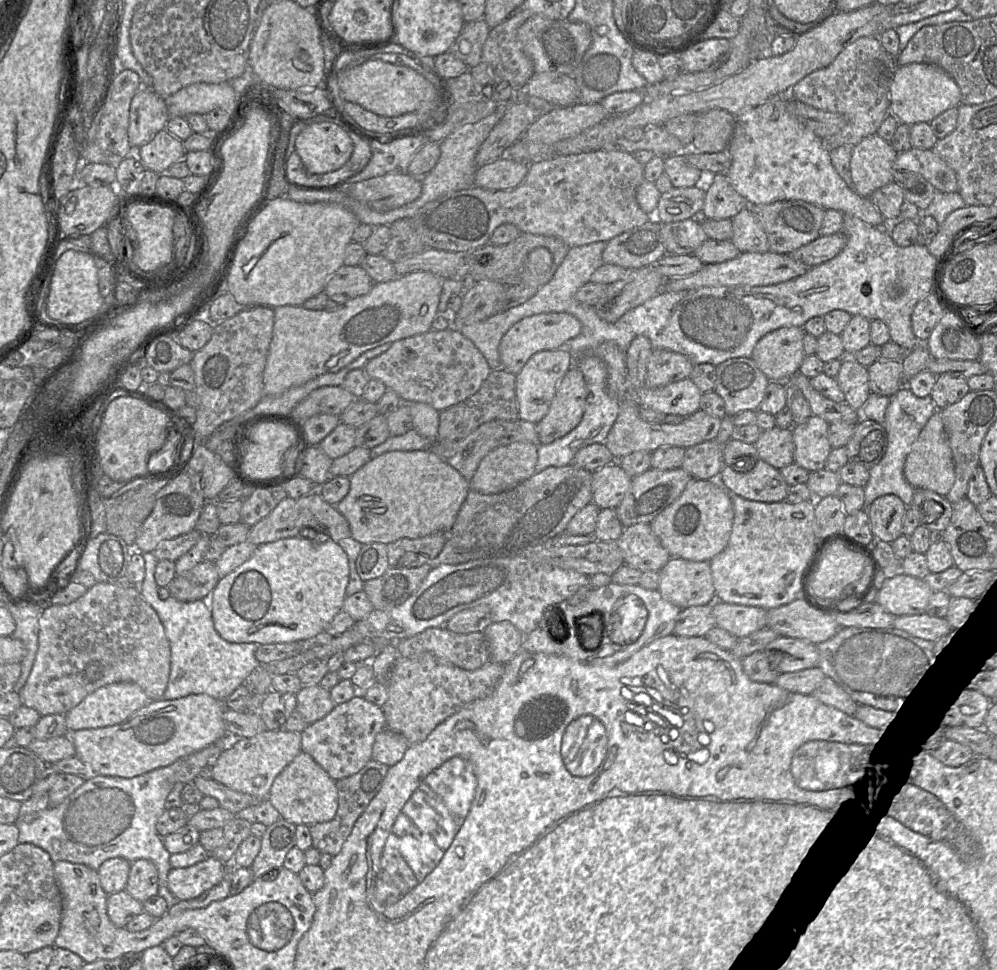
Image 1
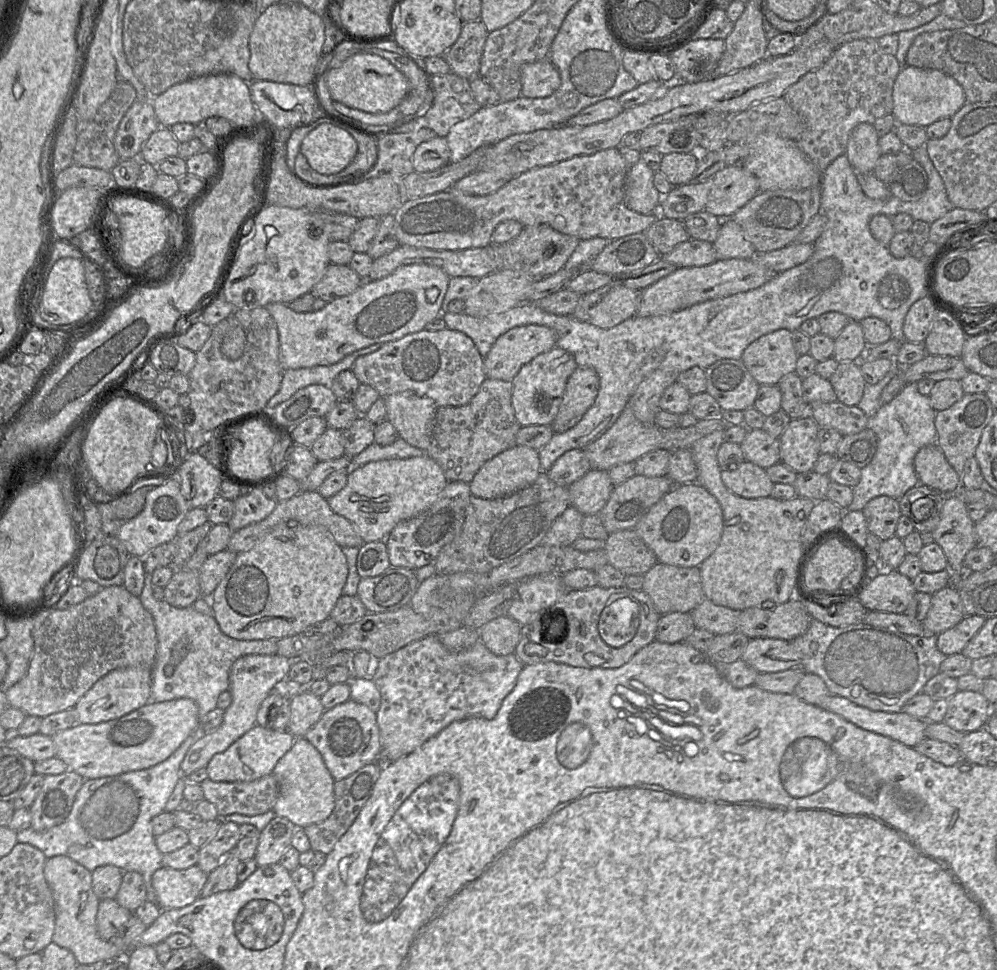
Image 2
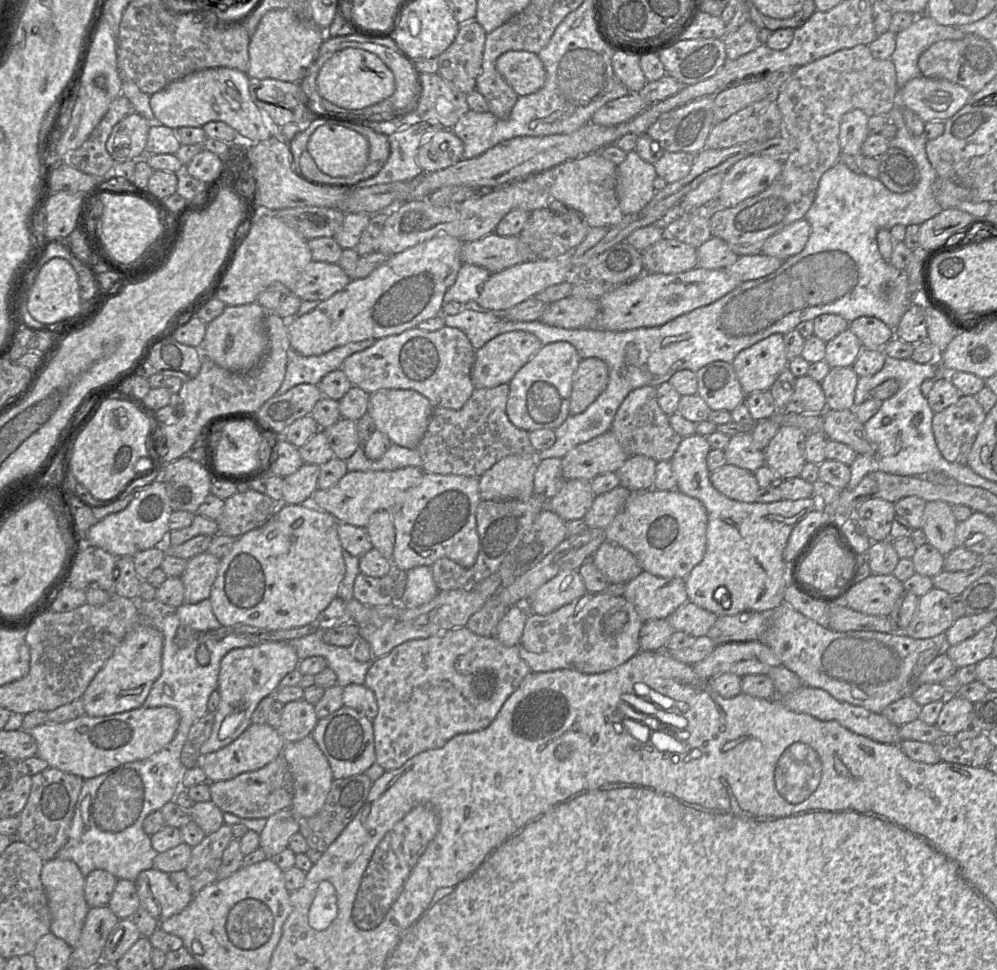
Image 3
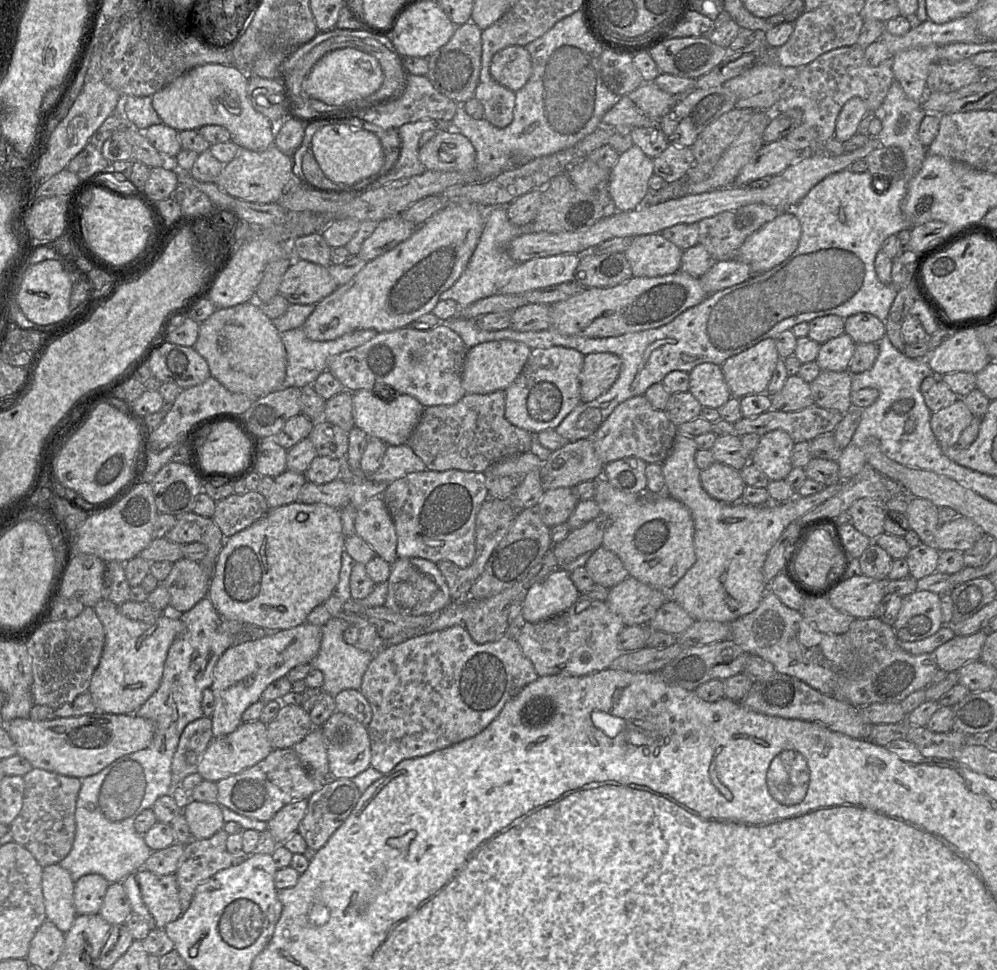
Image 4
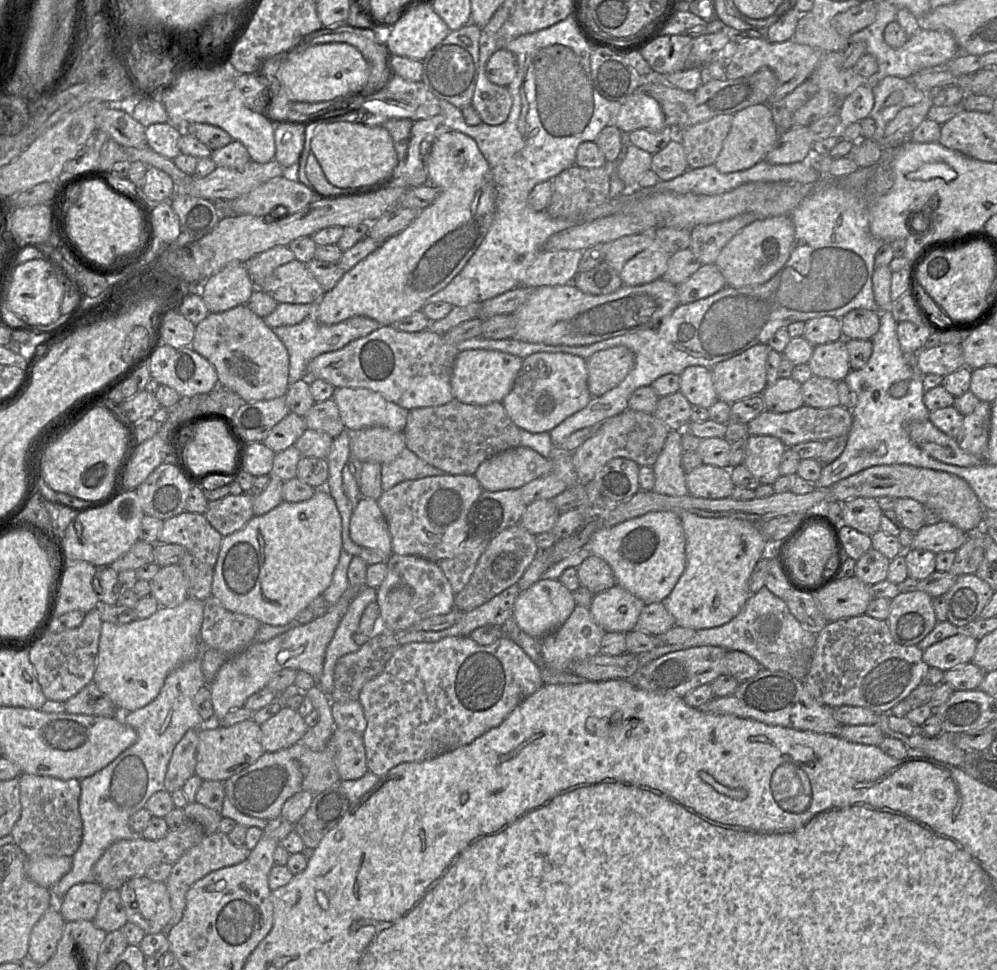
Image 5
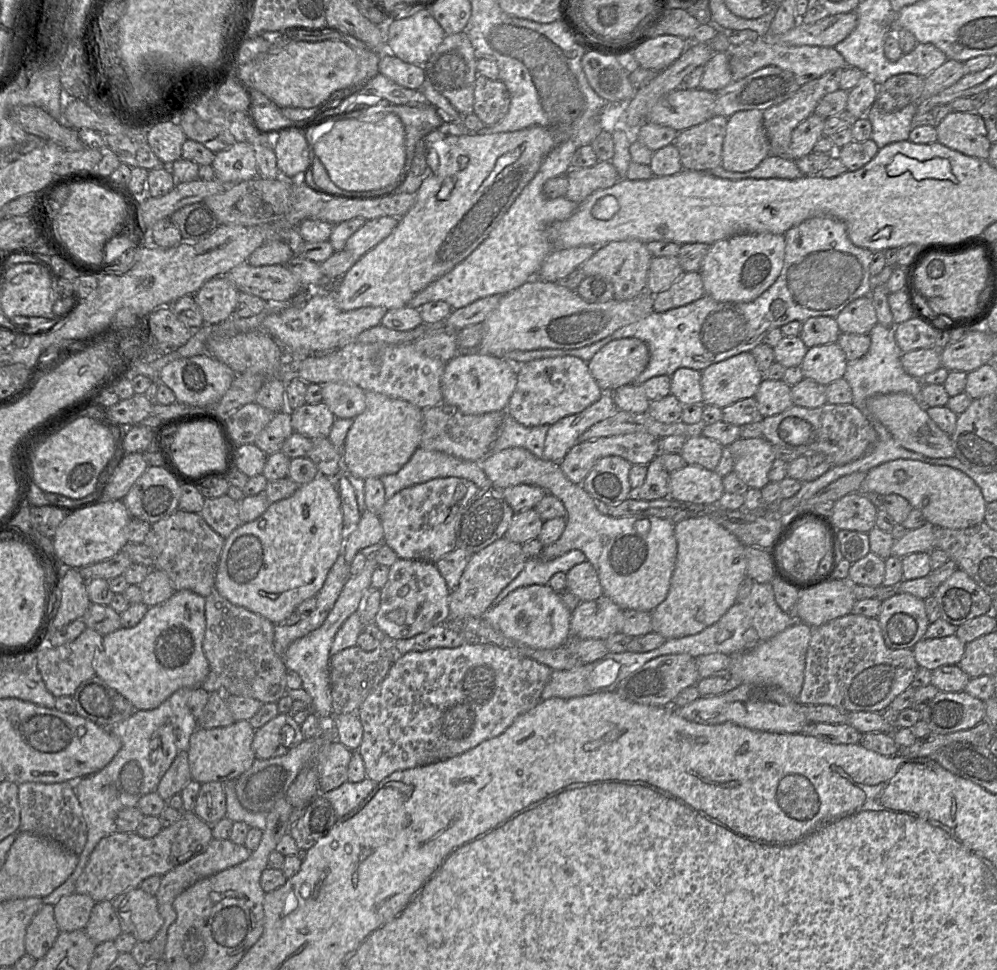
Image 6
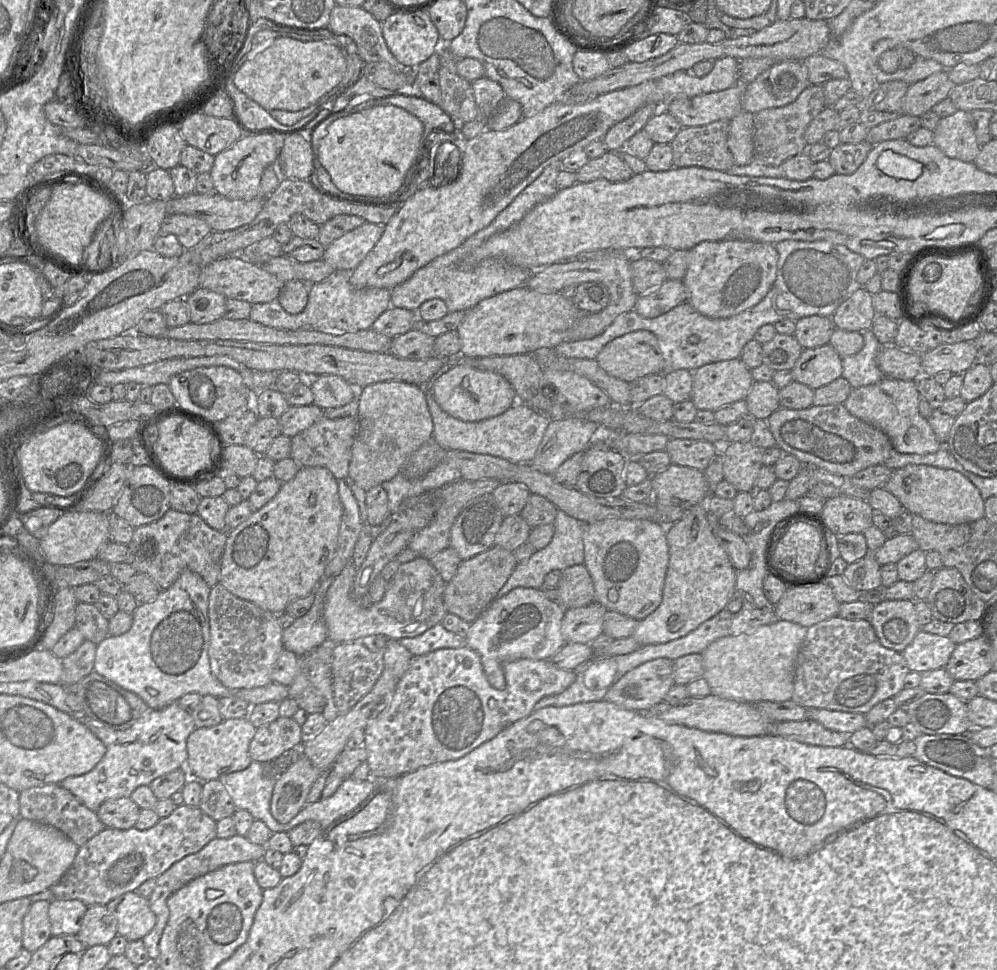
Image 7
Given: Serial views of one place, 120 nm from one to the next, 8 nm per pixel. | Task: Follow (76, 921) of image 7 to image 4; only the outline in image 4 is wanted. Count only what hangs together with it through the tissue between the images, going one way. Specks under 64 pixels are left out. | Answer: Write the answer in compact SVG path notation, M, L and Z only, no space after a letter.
M87 874L74 883L73 902L77 915L99 914L109 882L99 874Z

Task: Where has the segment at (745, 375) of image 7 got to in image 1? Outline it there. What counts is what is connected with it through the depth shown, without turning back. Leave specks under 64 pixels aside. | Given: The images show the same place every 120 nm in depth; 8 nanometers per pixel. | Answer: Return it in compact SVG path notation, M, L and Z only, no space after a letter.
M782 327L763 336L751 358L773 382L785 382L799 372L805 358L803 327Z

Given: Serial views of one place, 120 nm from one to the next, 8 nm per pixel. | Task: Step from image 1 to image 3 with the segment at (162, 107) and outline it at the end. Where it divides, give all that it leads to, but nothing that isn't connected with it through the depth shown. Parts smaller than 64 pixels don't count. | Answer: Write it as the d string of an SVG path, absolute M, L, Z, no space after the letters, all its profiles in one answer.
M132 111L117 123L106 142L106 150L116 163L137 161L145 156L151 123Z

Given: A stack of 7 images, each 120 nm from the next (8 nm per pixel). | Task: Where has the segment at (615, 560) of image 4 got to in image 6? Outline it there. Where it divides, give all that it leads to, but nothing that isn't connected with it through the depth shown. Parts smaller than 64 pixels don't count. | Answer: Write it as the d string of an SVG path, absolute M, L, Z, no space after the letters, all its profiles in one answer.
M589 561L575 565L566 572L566 590L581 602L595 600L603 595L596 570Z

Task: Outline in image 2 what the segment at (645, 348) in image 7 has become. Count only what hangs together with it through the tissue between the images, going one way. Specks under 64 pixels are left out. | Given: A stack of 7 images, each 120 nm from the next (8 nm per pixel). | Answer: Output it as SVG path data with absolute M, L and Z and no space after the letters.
M578 366L567 381L558 413L550 426L552 431L563 433L574 427L594 403L599 387L596 371Z

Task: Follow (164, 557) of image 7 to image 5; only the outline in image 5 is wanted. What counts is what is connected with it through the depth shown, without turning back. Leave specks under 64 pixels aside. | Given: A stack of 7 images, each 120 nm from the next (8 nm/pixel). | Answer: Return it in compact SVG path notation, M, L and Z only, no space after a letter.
M183 511L167 519L157 543L178 544L183 546L184 555L179 561L187 580L189 597L205 602L211 595L214 567L218 559L223 536L209 523L204 514Z

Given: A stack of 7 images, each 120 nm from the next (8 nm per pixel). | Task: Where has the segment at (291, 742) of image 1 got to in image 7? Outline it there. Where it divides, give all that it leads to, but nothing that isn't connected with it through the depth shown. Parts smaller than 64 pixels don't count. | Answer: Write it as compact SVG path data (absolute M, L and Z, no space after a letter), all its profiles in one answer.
M247 717L223 720L212 727L195 728L186 743L188 758L185 767L191 779L206 782L246 769L253 761L249 746L255 732L256 728Z

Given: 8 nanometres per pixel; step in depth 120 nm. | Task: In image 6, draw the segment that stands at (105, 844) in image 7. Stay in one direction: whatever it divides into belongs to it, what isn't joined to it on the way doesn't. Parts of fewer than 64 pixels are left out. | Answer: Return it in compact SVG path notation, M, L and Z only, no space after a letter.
M182 812L181 818L177 822L162 828L156 836L151 838L142 838L136 832L117 831L99 841L76 881L75 893L88 895L95 902L112 901L124 891L139 887L146 878L153 875L163 876L177 865L199 854L212 839L212 825L200 819L194 812Z

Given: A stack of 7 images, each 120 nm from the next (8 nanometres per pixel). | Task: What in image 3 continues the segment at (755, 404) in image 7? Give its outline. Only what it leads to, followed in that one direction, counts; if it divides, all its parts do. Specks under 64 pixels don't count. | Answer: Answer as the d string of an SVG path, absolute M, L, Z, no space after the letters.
M806 374L796 379L795 391L783 411L814 414L824 413L826 409L826 398L820 382Z

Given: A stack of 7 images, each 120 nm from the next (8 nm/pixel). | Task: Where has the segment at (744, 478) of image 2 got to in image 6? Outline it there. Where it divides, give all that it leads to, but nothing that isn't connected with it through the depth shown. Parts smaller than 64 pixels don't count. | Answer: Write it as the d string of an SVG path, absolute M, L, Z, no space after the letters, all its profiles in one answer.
M686 464L670 473L669 496L687 503L716 503L725 492L722 480L715 471Z

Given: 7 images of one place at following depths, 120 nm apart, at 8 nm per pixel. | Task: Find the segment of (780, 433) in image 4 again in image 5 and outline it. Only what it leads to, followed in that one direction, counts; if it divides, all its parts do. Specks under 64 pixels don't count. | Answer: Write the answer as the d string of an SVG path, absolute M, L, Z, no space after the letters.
M749 435L743 465L760 484L773 485L780 474L780 465L787 447L777 437Z

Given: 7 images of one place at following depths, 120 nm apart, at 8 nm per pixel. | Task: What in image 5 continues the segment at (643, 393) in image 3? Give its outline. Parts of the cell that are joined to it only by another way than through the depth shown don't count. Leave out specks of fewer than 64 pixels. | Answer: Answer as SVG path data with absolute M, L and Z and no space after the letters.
M627 409L601 423L597 433L571 453L579 483L585 485L614 458L633 460L640 467L652 467L658 459L670 433L668 426L653 414Z

